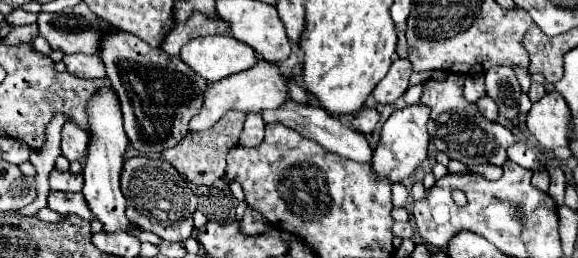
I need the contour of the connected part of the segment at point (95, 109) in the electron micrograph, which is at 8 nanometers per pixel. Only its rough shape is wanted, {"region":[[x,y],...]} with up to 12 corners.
{"region":[[113,91],[89,103],[83,195],[105,231],[125,231],[127,149]]}

